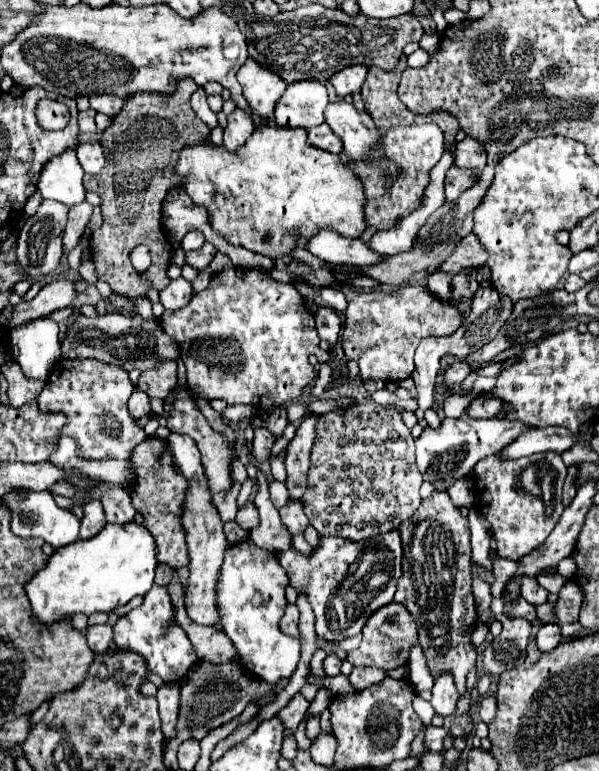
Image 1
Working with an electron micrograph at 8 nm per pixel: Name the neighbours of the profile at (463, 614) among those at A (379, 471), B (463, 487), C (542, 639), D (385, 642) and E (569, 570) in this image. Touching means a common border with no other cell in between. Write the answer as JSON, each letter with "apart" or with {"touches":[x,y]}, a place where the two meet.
{"A":{"touches":[411,516]},"B":{"touches":[452,501]},"C":"apart","D":{"touches":[411,617]},"E":"apart"}

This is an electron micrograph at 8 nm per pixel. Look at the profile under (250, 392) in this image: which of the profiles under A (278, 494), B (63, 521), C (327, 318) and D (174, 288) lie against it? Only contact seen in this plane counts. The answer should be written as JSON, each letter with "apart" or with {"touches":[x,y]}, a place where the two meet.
{"A":"apart","B":"apart","C":{"touches":[315,326]},"D":{"touches":[181,307]}}

